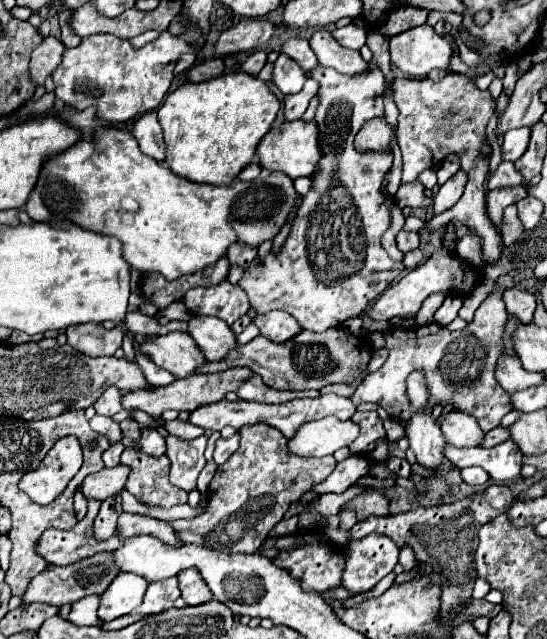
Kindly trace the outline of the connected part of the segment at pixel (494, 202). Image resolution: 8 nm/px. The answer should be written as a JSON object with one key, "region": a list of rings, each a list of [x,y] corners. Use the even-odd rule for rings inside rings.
{"region":[[[524,186],[518,188],[500,188],[500,190],[492,190],[486,196],[486,214],[490,218],[490,222],[496,226],[498,234],[502,228],[502,212],[506,206],[510,204],[518,204],[520,200],[524,200],[528,196],[528,190]]]}

